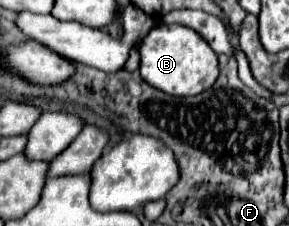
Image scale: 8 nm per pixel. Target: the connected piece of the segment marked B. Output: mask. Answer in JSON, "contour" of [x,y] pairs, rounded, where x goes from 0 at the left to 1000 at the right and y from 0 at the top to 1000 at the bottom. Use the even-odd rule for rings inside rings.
{"contour":[[[547,106],[505,150],[484,195],[484,327],[519,381],[588,425],[671,425],[720,398],[747,363],[754,248],[664,124],[616,106]]]}

